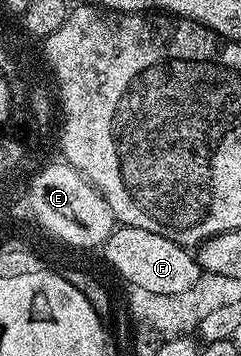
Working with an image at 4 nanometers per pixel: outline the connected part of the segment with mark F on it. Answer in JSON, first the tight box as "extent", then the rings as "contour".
{"extent":[106,225,202,295],"contour":[[[120,225],[109,235],[111,245],[108,245],[106,258],[111,258],[113,265],[120,269],[132,281],[139,282],[149,291],[162,295],[177,295],[182,291],[190,291],[198,283],[202,270],[200,262],[192,257],[187,248],[162,235],[154,235],[154,231],[142,231],[142,227]]]}

